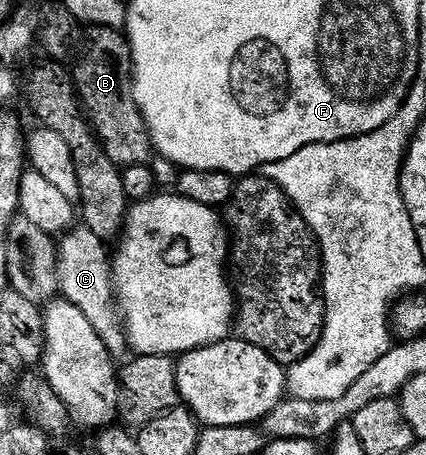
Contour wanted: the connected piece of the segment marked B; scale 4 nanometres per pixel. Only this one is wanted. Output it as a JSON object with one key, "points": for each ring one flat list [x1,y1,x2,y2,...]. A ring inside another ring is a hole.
{"points":[[92,26,87,32,87,40,79,51,79,64,75,67,73,84,94,136,109,161,118,168,150,164,153,158,151,133,131,87,133,59,130,54,123,55,126,47,128,50,128,40,126,43,118,30,109,27]]}

